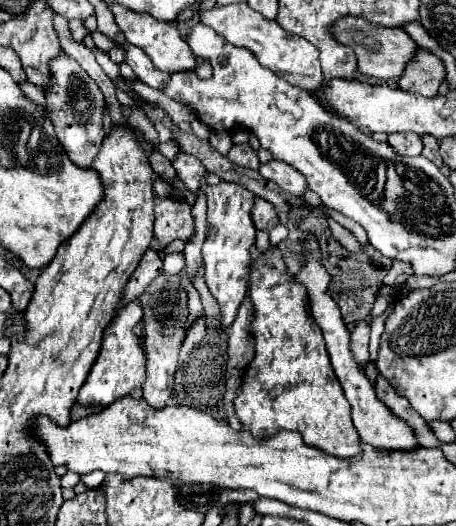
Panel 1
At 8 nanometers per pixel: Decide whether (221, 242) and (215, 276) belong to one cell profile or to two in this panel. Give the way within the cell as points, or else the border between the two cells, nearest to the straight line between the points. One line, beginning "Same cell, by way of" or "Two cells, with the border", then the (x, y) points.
Same cell, by way of (212, 267), (213, 275)

